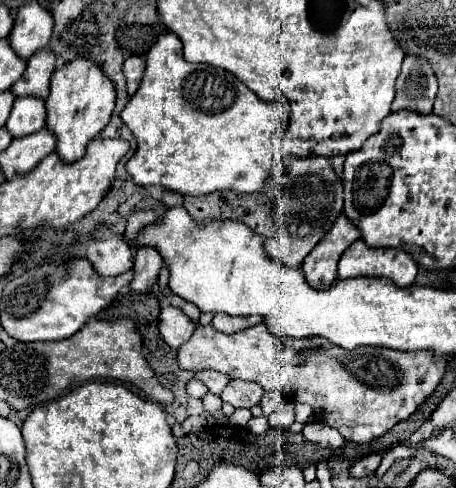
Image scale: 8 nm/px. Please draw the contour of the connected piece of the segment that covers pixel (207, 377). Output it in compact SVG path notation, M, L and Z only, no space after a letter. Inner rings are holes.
M199 370L199 372L193 372L193 378L195 380L201 380L213 394L221 394L221 390L229 384L229 378L215 372L215 370Z

